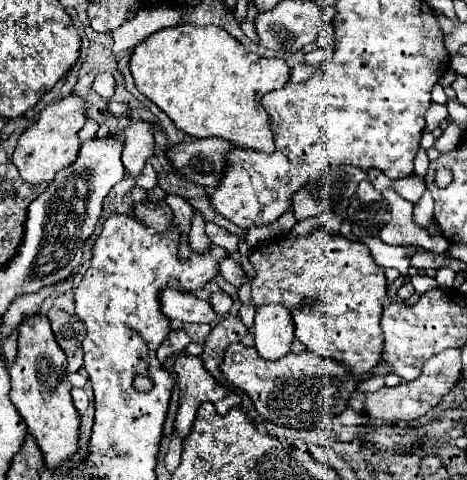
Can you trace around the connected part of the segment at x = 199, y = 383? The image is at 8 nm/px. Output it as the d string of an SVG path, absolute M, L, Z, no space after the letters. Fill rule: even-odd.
M180 354L174 362L174 372L178 376L178 388L180 388L180 408L178 408L178 414L176 414L176 422L174 422L174 430L184 438L190 434L190 428L192 428L192 422L194 422L194 416L196 416L196 410L202 402L212 402L220 415L224 415L232 407L240 404L240 396L234 392L230 392L226 386L218 384L212 374L204 368L202 364L202 358L200 356L190 356L190 354Z

